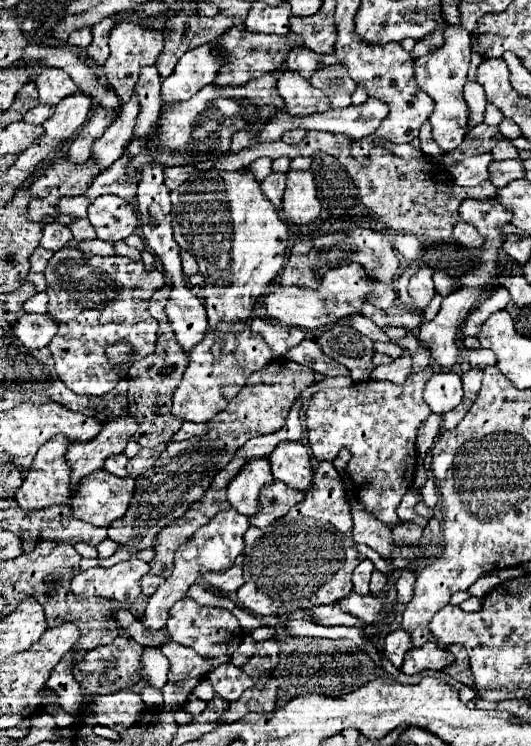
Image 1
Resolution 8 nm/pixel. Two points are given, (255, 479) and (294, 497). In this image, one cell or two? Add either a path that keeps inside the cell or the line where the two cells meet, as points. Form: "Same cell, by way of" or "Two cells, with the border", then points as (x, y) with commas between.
Two cells, with the border (249, 517), (258, 514), (258, 512), (260, 511), (261, 491), (265, 487), (271, 486), (275, 481)

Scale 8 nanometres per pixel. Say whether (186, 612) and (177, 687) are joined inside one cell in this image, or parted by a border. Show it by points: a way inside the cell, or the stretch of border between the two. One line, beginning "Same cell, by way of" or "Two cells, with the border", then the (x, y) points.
Two cells, with the border (168, 638), (174, 640), (174, 642), (177, 642), (178, 644), (181, 644), (182, 646), (193, 648), (199, 657), (211, 659), (211, 670)

